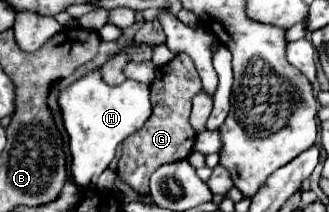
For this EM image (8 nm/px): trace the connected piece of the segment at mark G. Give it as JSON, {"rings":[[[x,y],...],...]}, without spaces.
{"rings":[[[182,54],[170,60],[164,66],[156,68],[156,78],[150,84],[150,102],[152,102],[152,116],[146,124],[124,140],[122,156],[118,162],[118,176],[124,184],[128,184],[138,194],[148,194],[148,180],[154,170],[162,164],[182,160],[192,152],[192,144],[196,140],[194,130],[190,128],[188,116],[192,108],[192,98],[202,90],[200,76],[190,60],[190,56]]]}

